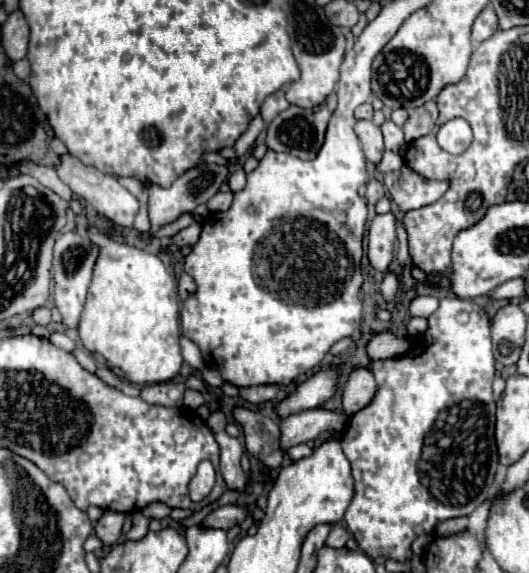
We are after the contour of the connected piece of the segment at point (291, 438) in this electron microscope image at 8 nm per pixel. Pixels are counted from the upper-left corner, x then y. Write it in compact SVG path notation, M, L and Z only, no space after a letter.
M323 407L289 415L281 421L281 449L287 451L293 445L317 439L325 431L343 433L347 421L347 413L335 413Z

